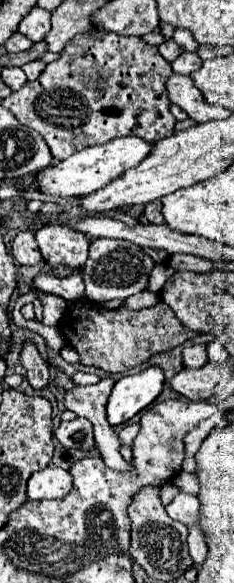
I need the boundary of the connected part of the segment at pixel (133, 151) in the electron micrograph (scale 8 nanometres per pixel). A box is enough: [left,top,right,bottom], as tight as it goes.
[38,136,154,196]

